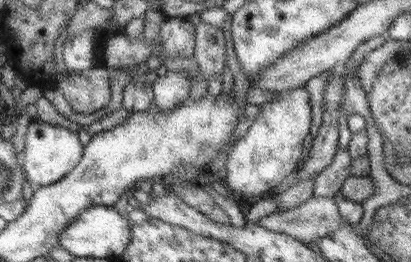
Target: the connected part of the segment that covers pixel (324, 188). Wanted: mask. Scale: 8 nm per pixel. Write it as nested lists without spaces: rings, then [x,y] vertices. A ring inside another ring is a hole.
[[[339,148],[331,165],[328,165],[314,179],[312,197],[332,197],[336,195],[351,175],[351,155],[348,151]]]

